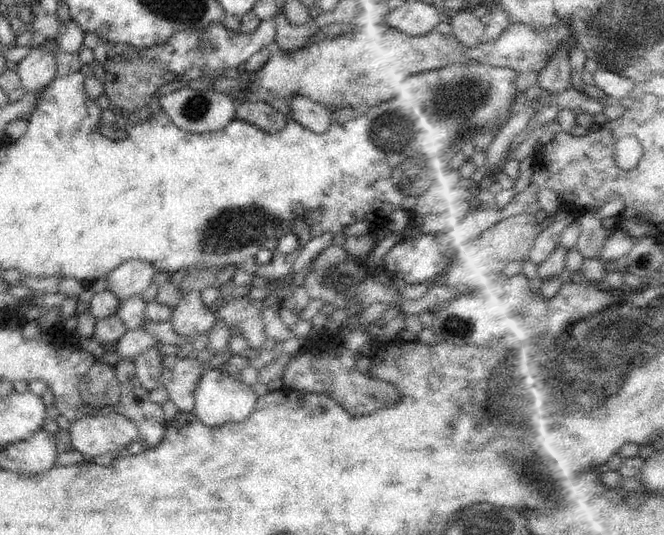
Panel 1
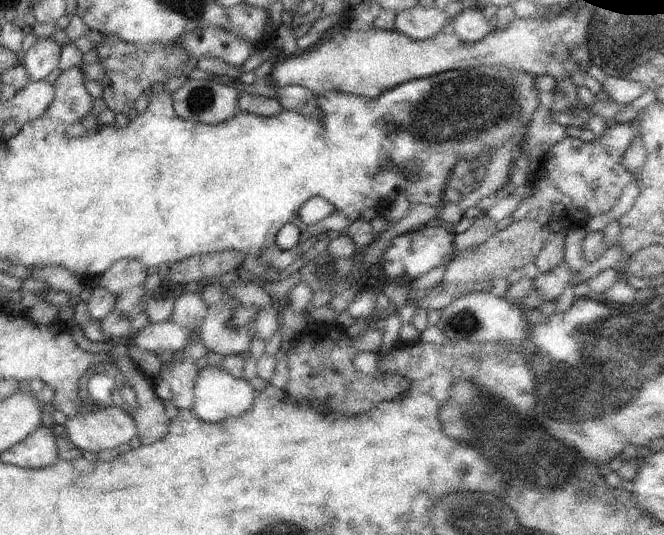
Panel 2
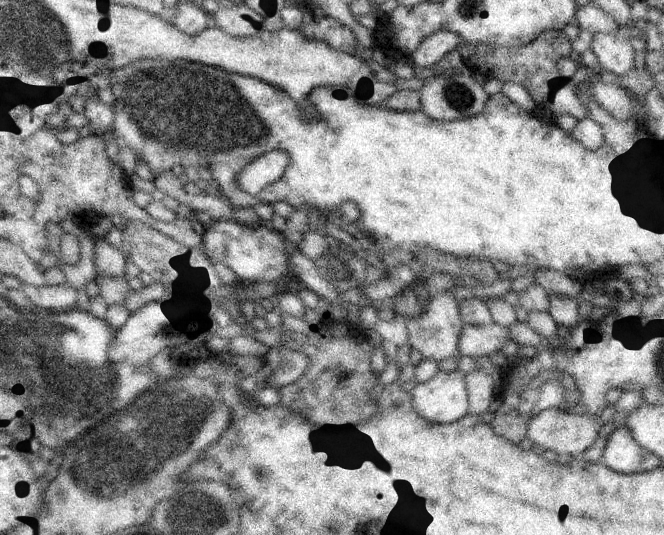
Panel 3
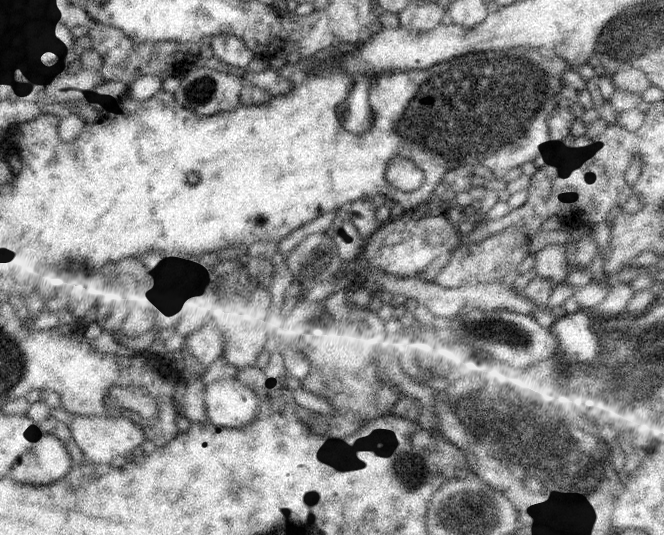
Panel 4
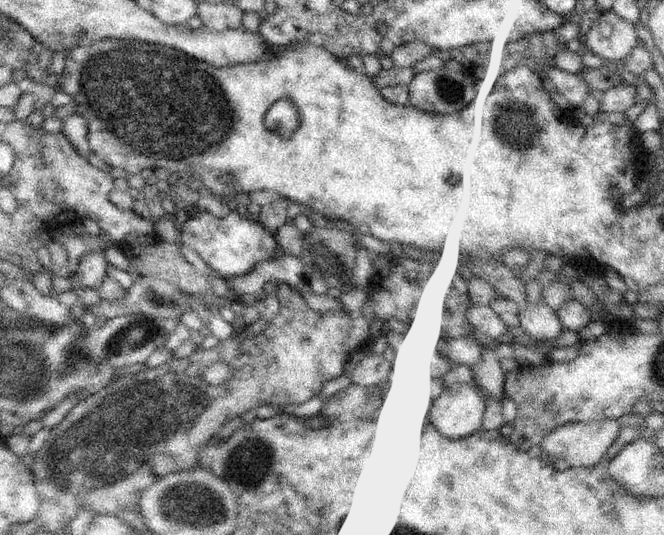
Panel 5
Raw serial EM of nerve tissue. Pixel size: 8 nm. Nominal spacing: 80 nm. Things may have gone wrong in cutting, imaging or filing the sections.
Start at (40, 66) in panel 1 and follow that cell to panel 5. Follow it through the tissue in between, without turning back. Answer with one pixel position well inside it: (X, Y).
(611, 38)

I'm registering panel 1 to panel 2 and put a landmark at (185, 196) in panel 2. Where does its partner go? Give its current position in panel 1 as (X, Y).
(187, 202)

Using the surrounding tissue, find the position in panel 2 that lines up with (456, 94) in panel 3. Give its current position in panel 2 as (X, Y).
(207, 94)

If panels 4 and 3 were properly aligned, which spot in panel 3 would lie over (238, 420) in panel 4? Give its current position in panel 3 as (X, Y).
(433, 418)

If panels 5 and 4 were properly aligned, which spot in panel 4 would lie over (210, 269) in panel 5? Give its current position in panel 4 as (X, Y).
(431, 271)

